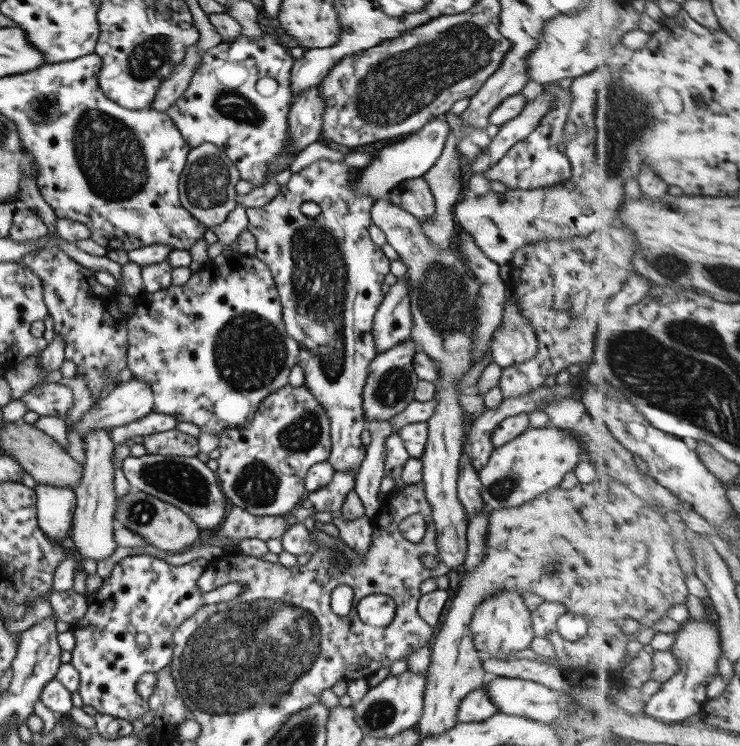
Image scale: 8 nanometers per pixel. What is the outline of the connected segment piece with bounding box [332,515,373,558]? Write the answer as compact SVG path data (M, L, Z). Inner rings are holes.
M334 515L332 523L338 527L340 538L352 548L356 554L364 558L372 544L373 524L366 516L359 520L345 522L340 516Z

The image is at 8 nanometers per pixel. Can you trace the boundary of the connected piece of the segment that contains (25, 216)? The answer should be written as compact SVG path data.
M26 207L16 208L9 236L16 243L36 243L48 234L48 226L44 220Z

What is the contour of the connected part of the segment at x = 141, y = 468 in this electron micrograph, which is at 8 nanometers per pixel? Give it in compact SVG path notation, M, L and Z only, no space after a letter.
M146 454L140 458L123 455L121 468L131 487L177 506L201 530L212 530L225 518L226 500L217 474L207 464L194 457Z

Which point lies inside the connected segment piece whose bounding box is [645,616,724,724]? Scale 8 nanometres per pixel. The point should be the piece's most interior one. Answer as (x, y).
(699, 646)

